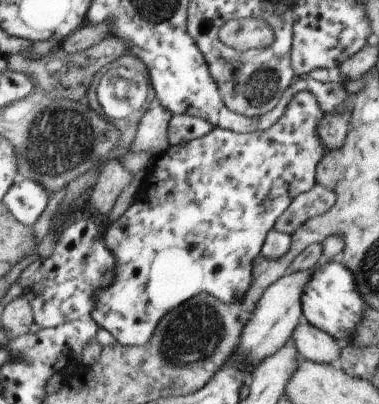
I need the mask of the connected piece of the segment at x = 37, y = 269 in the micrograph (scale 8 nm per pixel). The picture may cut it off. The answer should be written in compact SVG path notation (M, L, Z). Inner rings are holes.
M94 218L63 226L53 252L35 260L21 272L17 282L30 302L34 322L42 329L88 317L95 306L95 292L111 284L117 258L109 252L102 234Z

